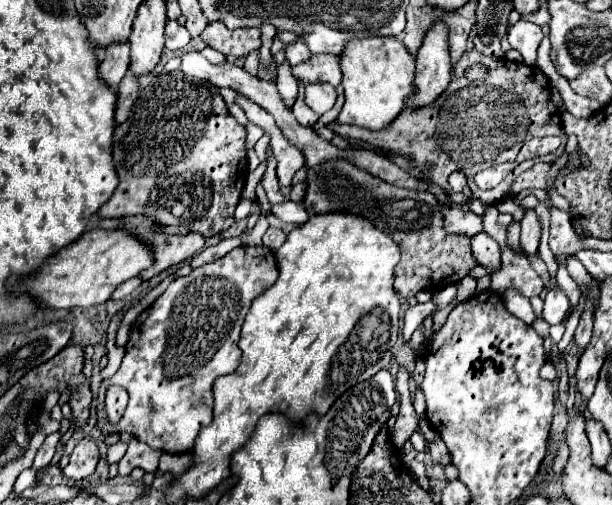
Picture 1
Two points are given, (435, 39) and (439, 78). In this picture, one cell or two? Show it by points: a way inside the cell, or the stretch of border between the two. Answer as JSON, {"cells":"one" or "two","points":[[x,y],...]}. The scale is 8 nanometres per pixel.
{"cells":"one","points":[[441,76]]}

